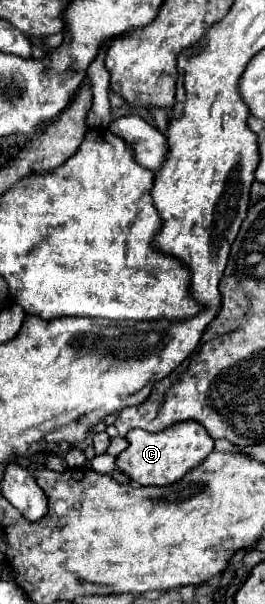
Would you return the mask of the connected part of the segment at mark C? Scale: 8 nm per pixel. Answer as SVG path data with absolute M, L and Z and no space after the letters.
M197 421L177 423L161 433L149 433L143 429L135 429L127 433L125 439L129 441L129 447L117 455L115 463L119 471L123 471L131 481L143 487L145 485L163 487L163 485L171 485L183 479L187 471L197 467L199 461L203 461L213 451L213 439L209 437L207 429L203 429L203 425L199 425Z

